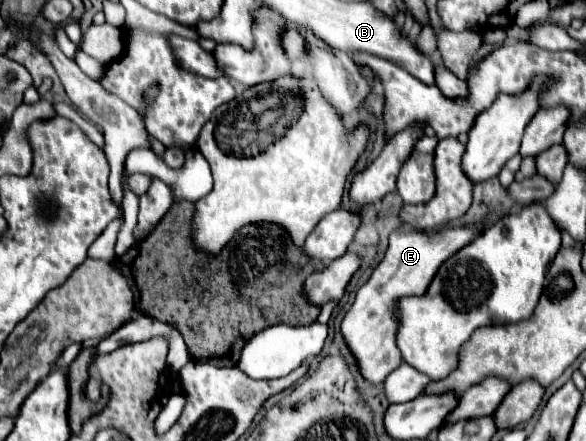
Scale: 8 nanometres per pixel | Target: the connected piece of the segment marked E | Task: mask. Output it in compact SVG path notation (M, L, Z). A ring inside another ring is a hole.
M468 225L458 227L450 231L412 231L412 229L400 229L390 235L390 245L384 253L384 259L376 265L370 279L358 289L356 299L348 313L344 315L340 323L342 337L352 351L360 375L372 383L378 385L384 381L392 369L396 369L402 363L400 351L394 343L396 335L396 313L394 303L402 295L420 295L428 287L428 281L436 275L436 269L444 263L444 259L452 257L458 249L468 245L472 241L482 225Z

